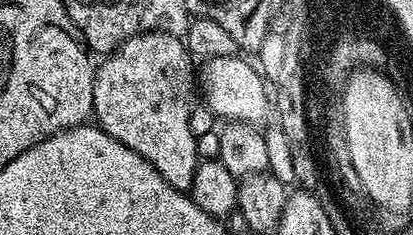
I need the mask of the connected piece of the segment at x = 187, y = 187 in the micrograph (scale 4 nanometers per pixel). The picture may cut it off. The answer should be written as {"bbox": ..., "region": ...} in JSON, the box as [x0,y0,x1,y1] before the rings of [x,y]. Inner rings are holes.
{"bbox":[93,32,200,193],"region":[[[138,32],[104,60],[107,61],[96,67],[93,82],[93,116],[99,119],[96,120],[98,127],[117,138],[117,142],[129,146],[129,150],[141,154],[141,158],[145,158],[145,162],[149,162],[169,186],[178,192],[190,193],[200,158],[196,136],[193,130],[189,130],[189,114],[196,99],[194,96],[197,96],[197,68],[195,64],[191,65],[193,57],[187,51],[186,43],[171,32]]]}

